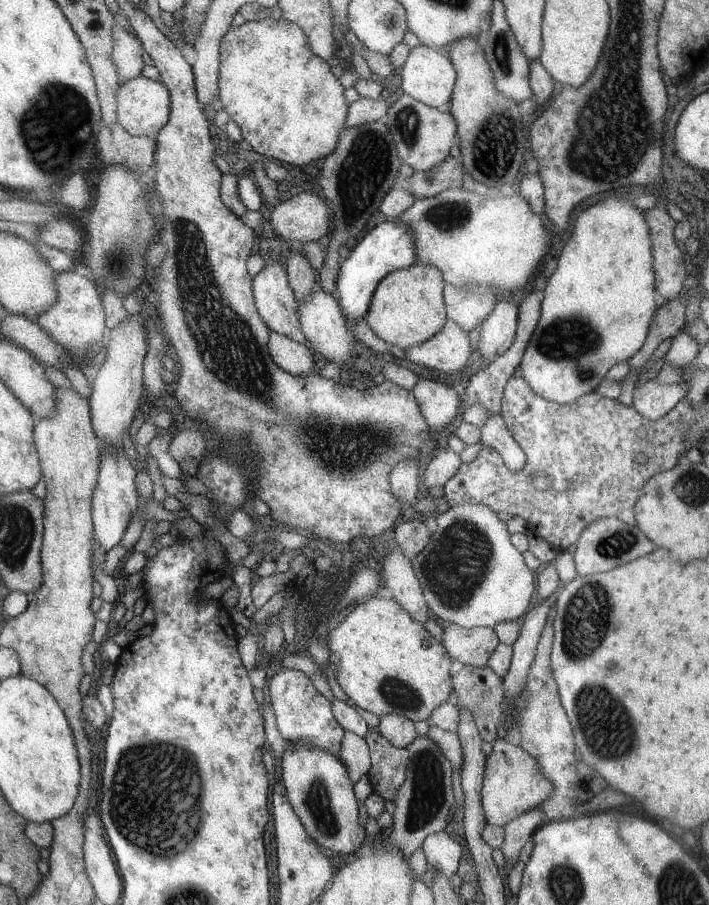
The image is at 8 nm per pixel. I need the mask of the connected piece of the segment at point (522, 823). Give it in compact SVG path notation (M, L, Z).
M538 807L521 812L511 822L504 825L503 844L499 847L504 862L513 865L525 842L529 841L536 828L541 826L541 810Z

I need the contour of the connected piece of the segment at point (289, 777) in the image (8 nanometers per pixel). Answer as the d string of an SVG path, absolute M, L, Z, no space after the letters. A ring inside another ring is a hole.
M287 743L280 758L280 782L293 812L309 838L320 848L339 852L342 855L340 862L362 850L368 839L357 822L359 810L353 795L353 785L340 759L325 748L303 748L290 743Z

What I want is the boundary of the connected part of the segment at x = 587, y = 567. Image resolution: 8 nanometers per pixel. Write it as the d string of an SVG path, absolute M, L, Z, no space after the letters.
M613 517L593 520L581 530L574 543L575 551L571 554L571 558L573 558L575 572L579 576L605 572L605 570L621 566L625 562L631 562L637 556L649 554L655 548L653 542L649 542L645 535L638 530L637 525L628 525Z

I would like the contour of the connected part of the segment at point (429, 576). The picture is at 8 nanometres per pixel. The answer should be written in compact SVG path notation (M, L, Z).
M457 504L437 511L429 542L409 561L428 612L435 619L465 628L492 629L501 620L522 619L534 596L535 573L527 568L523 556L511 544L510 535L505 521L499 520L495 512L483 504Z

